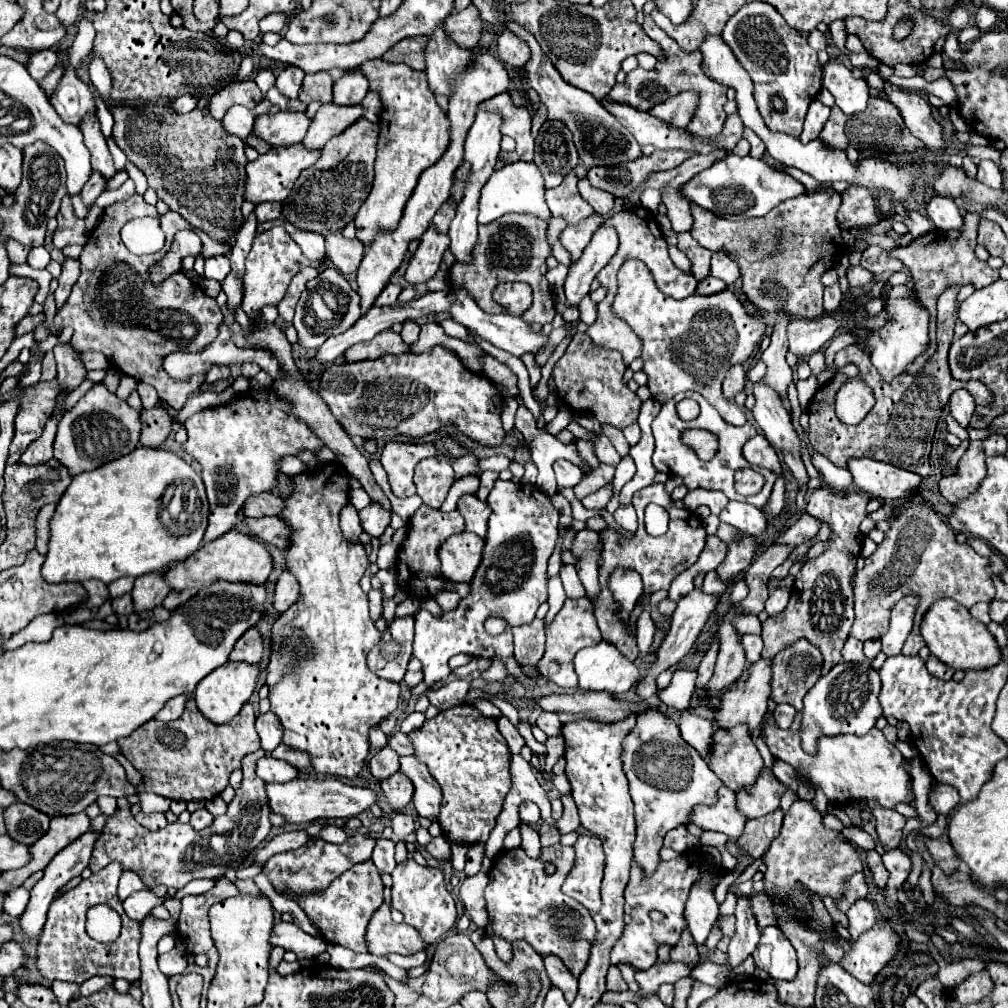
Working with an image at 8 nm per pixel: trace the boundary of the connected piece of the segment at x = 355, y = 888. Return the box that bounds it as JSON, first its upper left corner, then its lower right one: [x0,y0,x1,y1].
[290,861,382,953]

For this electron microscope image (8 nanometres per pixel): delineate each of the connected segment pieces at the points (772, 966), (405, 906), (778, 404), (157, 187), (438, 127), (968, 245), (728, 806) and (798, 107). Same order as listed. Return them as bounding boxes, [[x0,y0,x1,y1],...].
[[752,925,798,981],[392,859,458,945],[752,381,800,453],[108,103,248,243],[354,59,450,245],[888,213,998,373],[692,787,748,839],[722,3,822,137]]

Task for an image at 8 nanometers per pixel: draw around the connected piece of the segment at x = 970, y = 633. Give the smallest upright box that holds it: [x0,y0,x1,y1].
[920,599,1002,671]

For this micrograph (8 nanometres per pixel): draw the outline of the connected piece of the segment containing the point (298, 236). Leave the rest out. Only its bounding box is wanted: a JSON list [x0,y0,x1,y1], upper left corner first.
[282,221,324,259]

